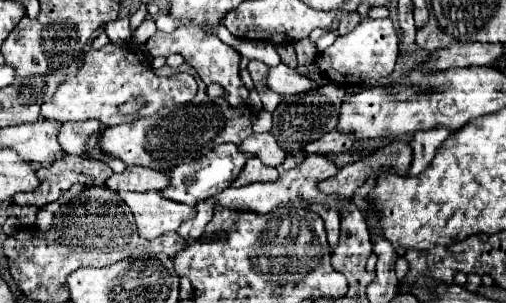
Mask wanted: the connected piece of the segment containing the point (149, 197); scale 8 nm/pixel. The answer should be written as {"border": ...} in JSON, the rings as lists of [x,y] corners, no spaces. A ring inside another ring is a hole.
{"border":[[[119,191],[119,195],[133,211],[137,231],[143,239],[155,239],[163,233],[177,231],[183,221],[193,219],[193,215],[197,215],[197,207],[169,201],[159,191]]]}

